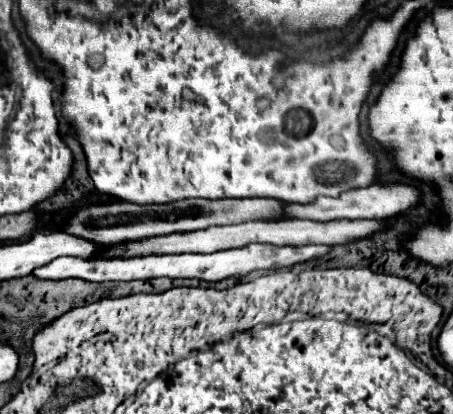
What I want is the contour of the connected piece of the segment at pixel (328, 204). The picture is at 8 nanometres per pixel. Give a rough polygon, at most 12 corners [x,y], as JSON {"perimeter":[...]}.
{"perimeter":[[372,184],[340,198],[286,202],[282,216],[384,220],[408,210],[420,192],[408,184]]}

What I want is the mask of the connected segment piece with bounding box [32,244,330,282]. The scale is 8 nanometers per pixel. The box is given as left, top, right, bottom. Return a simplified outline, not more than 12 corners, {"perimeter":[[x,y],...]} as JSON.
{"perimeter":[[248,244],[212,254],[60,258],[42,280],[200,278],[288,268],[330,246]]}

